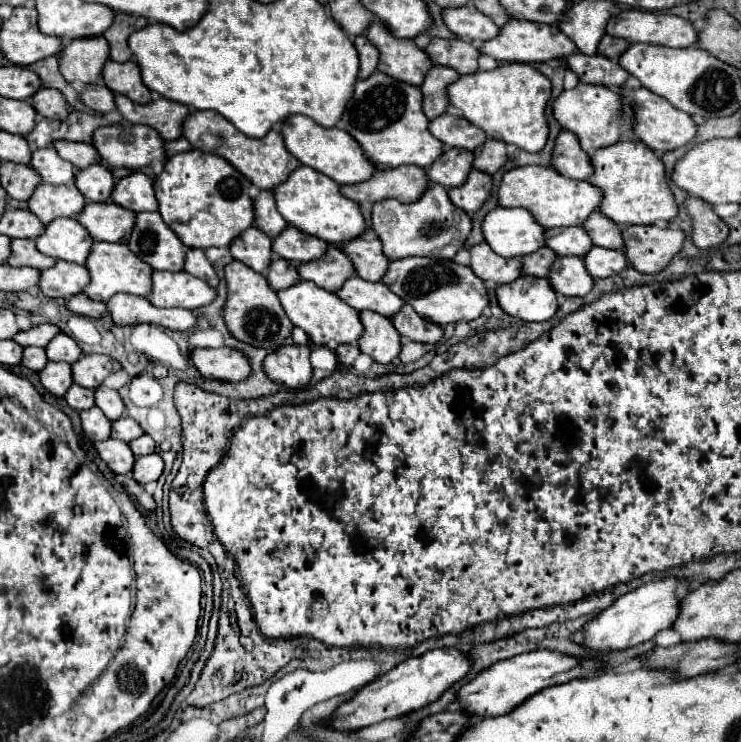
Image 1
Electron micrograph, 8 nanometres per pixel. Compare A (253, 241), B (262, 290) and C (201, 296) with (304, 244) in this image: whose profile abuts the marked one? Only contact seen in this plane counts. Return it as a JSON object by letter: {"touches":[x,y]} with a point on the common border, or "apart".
{"A":{"touches":[272,247]},"B":"apart","C":"apart"}

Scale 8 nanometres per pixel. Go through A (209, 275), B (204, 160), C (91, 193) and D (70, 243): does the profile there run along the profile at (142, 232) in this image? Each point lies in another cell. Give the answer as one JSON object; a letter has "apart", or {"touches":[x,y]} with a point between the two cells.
{"A":{"touches":[185,258]},"B":{"touches":[171,229]},"C":"apart","D":"apart"}

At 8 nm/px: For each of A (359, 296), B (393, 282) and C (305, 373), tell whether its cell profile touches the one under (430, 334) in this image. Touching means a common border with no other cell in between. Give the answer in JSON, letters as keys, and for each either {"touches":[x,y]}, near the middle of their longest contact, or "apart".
{"A":{"touches":[399,310]},"B":{"touches":[421,316]},"C":"apart"}

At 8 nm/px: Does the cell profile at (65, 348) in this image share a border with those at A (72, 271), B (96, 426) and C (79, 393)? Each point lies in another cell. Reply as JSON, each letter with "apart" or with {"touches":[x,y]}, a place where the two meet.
{"A":"apart","B":"apart","C":"apart"}

